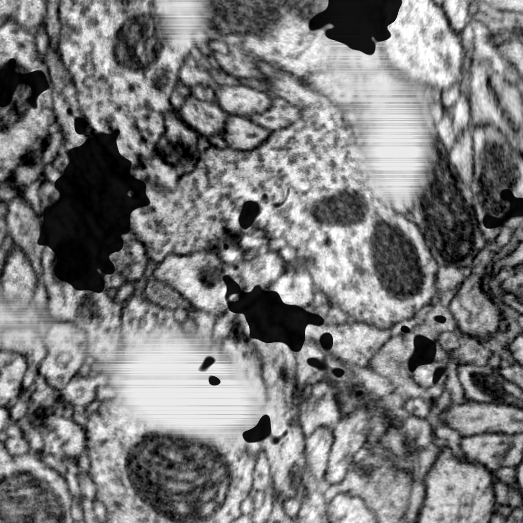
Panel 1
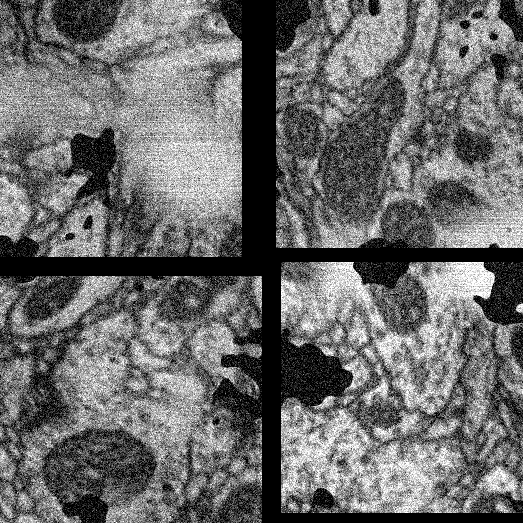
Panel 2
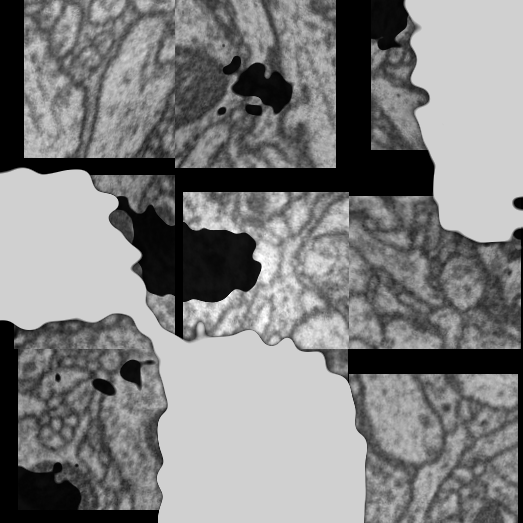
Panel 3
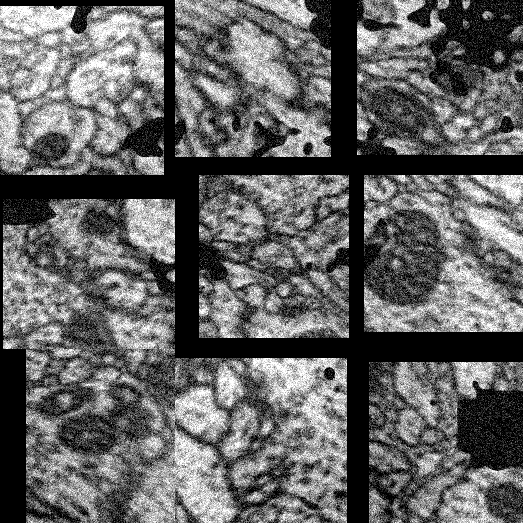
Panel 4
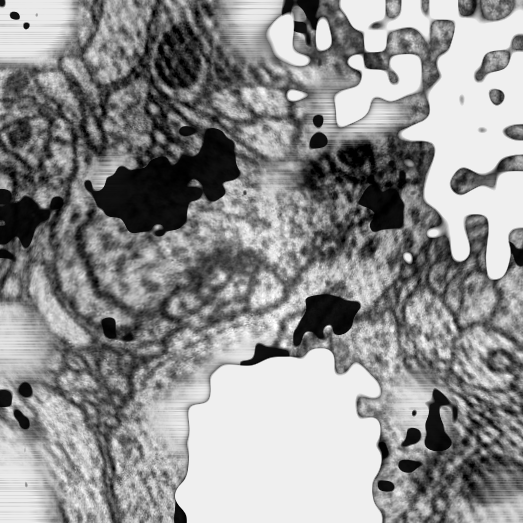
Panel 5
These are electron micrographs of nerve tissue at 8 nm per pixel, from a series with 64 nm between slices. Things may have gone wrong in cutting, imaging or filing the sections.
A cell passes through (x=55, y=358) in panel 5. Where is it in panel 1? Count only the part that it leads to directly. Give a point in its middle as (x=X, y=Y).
(x=483, y=385)

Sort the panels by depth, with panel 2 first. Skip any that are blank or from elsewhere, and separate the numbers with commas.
2, 1, 4, 3, 5

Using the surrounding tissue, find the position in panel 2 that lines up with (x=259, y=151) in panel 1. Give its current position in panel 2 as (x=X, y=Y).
(x=300, y=414)

